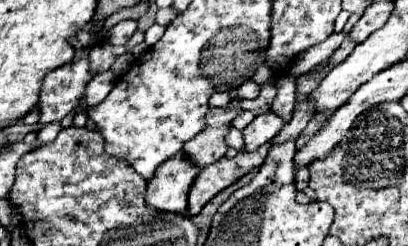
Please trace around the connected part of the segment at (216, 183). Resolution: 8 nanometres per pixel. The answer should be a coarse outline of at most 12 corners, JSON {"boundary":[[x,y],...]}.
{"boundary":[[269,146],[205,166],[189,192],[195,216],[223,188],[265,162]]}

